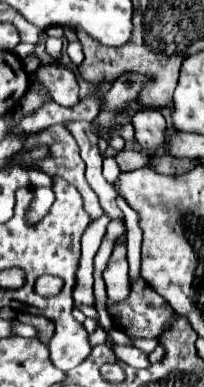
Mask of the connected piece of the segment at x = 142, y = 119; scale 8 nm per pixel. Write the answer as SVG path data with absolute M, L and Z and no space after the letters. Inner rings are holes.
M142 109L134 115L132 125L136 129L136 141L144 149L158 149L166 141L166 119L156 109Z

